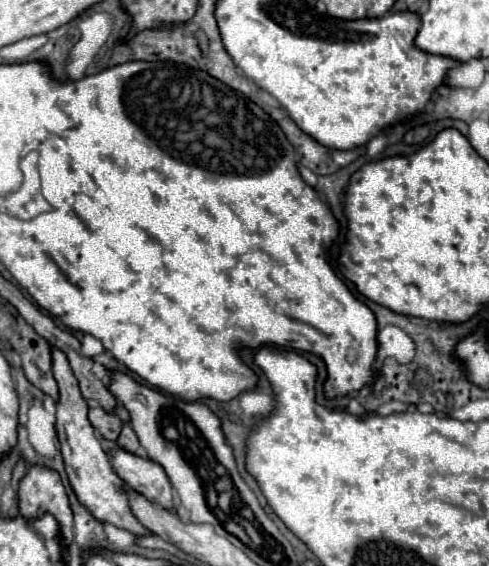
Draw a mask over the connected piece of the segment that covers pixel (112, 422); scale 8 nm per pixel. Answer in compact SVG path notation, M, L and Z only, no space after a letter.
M99 406L89 408L89 422L97 430L97 434L105 440L117 440L119 432L121 432L121 418L107 414Z

